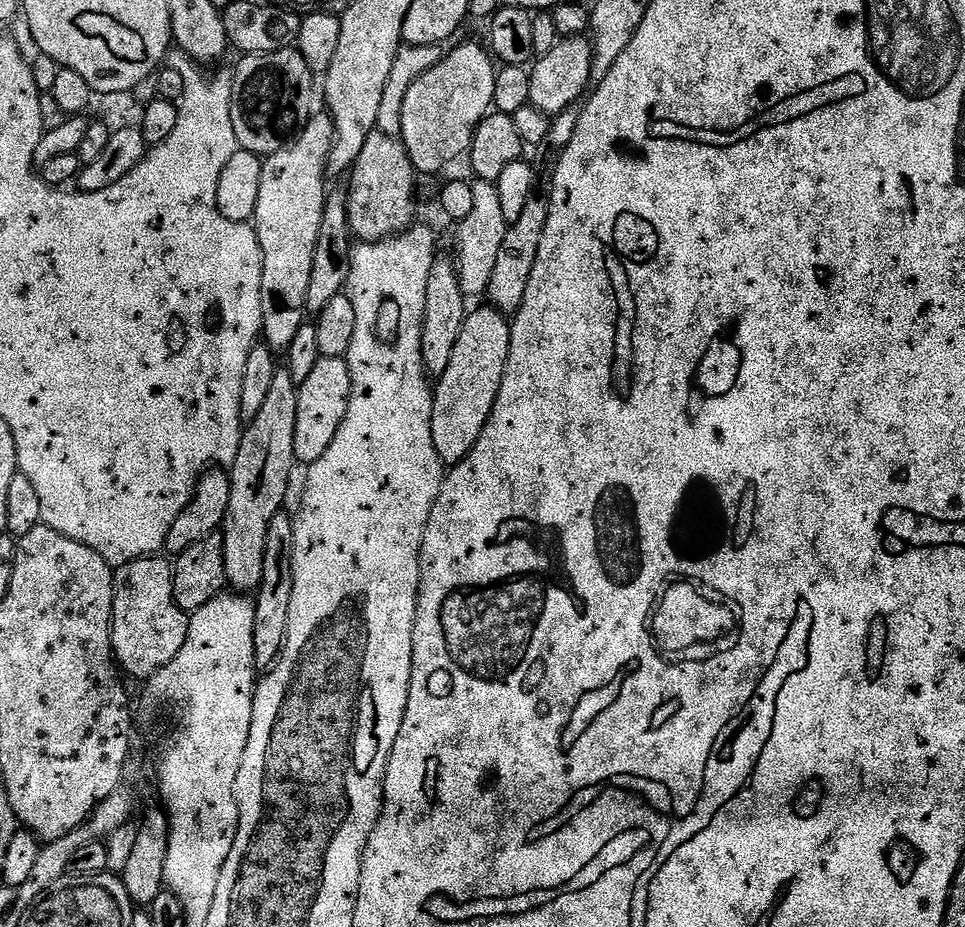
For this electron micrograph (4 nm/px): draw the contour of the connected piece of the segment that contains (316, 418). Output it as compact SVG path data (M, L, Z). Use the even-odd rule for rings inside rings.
M321 356L318 366L307 376L306 382L298 385L298 422L294 426L294 454L301 465L307 466L318 462L326 450L330 450L330 442L334 442L334 434L338 434L338 426L342 426L342 418L346 418L346 406L350 406L350 370L344 358Z

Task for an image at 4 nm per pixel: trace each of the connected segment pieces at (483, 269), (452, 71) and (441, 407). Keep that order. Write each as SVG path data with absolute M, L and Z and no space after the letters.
M477 179L472 184L472 205L470 214L455 225L456 228L456 256L454 263L460 288L465 297L483 297L490 286L490 277L494 275L494 266L498 262L498 254L502 251L502 242L506 239L509 224L502 214L499 205L498 190L490 180Z
M468 42L452 49L444 56L438 66L419 76L409 90L402 104L402 130L400 139L410 154L413 168L420 173L434 174L458 159L471 149L473 134L477 126L489 115L494 96L494 82L498 71L492 54L474 43Z
M485 306L465 315L462 334L458 334L458 342L454 342L450 366L446 366L444 373L435 381L432 397L434 446L445 465L462 463L478 442L502 386L510 354L511 333L509 317L494 307Z

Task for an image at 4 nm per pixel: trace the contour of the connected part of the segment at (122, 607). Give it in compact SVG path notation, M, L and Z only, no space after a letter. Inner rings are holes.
M162 556L140 557L121 565L114 574L114 606L112 607L112 651L114 659L125 673L150 678L162 670L182 650L188 637L188 616L176 604L172 593L172 564Z

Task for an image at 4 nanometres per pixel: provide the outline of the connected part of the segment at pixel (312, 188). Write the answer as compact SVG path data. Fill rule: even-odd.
M317 111L308 125L287 144L264 160L262 190L258 190L258 206L254 217L256 237L262 250L262 340L273 352L287 353L298 330L306 323L306 294L310 291L310 272L314 270L314 250L320 237L324 213L324 180L328 171L328 155L336 139L336 127L327 111Z

